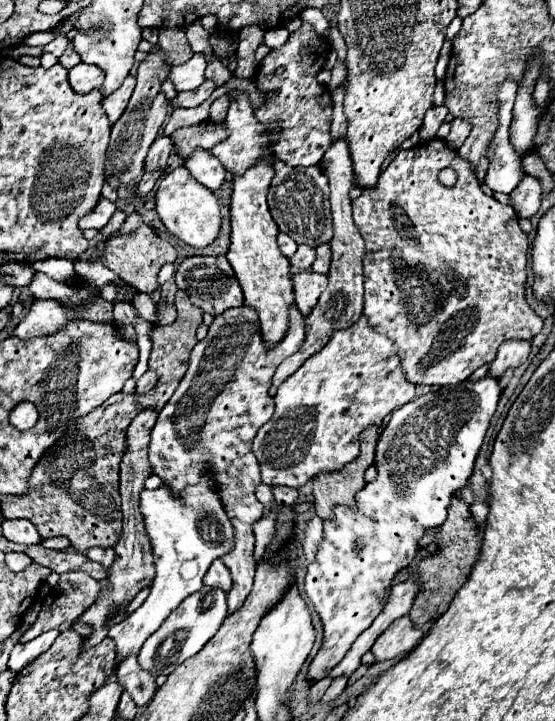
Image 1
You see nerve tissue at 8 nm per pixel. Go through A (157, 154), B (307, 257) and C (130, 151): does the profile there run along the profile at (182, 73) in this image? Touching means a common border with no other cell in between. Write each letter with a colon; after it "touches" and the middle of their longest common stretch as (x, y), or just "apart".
A: apart
B: apart
C: touches (169, 72)

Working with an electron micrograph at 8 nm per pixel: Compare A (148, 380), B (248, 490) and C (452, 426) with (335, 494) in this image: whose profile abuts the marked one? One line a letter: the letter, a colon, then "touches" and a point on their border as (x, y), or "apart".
A: apart
B: apart
C: touches (344, 504)

